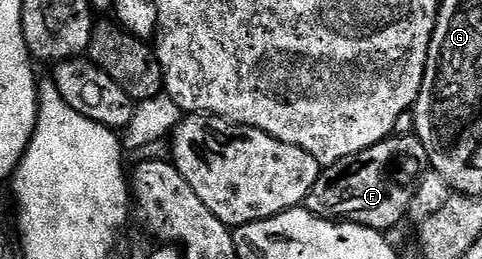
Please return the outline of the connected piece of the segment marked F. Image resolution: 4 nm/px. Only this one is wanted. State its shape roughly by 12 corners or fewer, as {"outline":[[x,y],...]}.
{"outline":[[391,134],[323,167],[304,206],[385,233],[426,151]]}

